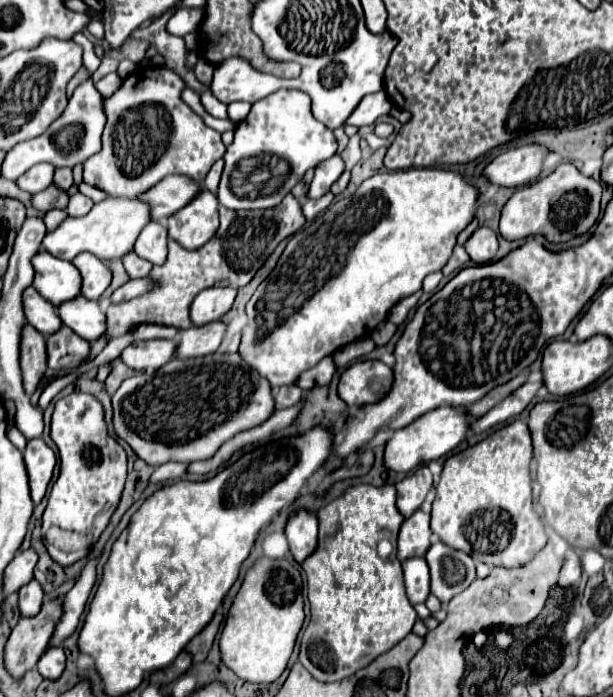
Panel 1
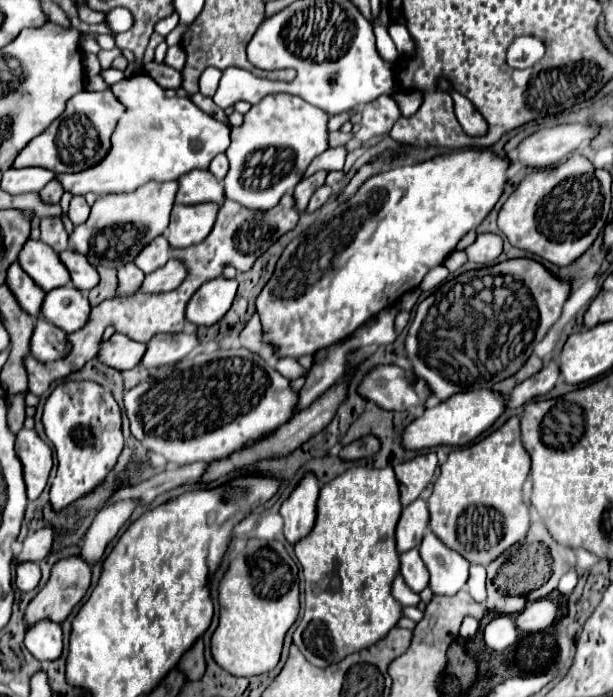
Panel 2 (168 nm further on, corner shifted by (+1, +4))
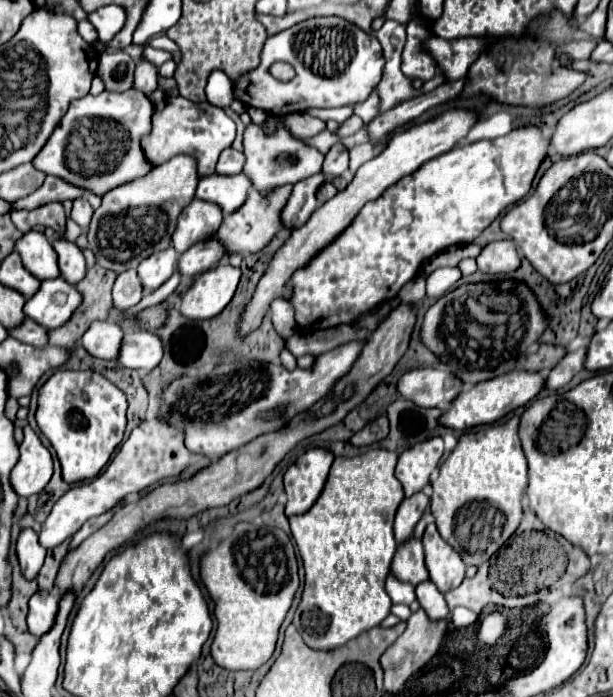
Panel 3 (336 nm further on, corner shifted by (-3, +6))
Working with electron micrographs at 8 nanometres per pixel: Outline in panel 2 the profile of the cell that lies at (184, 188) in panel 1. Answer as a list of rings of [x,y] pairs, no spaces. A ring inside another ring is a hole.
[[[193,170],[187,172],[185,176],[177,178],[177,196],[175,196],[175,204],[197,204],[197,202],[223,202],[223,184],[219,180],[215,180],[211,176],[209,170]]]

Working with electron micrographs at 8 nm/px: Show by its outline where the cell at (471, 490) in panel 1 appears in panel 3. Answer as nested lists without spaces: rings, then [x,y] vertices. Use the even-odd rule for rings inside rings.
[[[511,416],[505,422],[463,432],[455,450],[439,466],[439,476],[431,482],[433,489],[431,514],[435,518],[437,530],[443,536],[443,540],[455,552],[459,552],[463,562],[469,566],[481,566],[483,562],[487,562],[505,544],[505,540],[517,530],[523,518],[521,498],[527,488],[527,460],[521,450],[517,426],[519,426],[519,418]]]

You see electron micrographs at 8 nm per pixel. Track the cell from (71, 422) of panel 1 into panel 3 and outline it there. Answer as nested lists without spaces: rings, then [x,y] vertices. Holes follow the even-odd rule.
[[[57,370],[39,388],[37,424],[55,450],[65,482],[81,482],[95,478],[107,464],[109,456],[123,440],[125,432],[125,394],[97,372],[85,370]]]

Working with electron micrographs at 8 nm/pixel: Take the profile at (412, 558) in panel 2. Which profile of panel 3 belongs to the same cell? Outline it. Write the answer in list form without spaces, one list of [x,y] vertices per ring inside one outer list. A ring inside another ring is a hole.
[[[411,536],[409,540],[405,540],[397,546],[395,558],[391,562],[391,574],[395,578],[399,578],[401,582],[409,582],[413,586],[429,580],[421,540]]]

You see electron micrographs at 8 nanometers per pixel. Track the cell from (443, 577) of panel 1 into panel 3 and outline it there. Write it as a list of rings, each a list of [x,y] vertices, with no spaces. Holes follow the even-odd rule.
[[[429,522],[425,528],[423,546],[429,578],[435,582],[435,586],[443,594],[459,586],[459,582],[465,578],[465,564],[461,556],[439,536],[435,522]]]

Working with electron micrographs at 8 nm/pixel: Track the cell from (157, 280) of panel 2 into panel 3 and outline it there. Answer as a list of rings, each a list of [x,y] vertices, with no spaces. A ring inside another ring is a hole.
[[[209,238],[205,242],[197,242],[195,246],[191,246],[187,252],[181,254],[177,268],[183,276],[197,276],[213,266],[217,266],[223,256],[227,256],[225,246],[221,246],[219,238]]]

